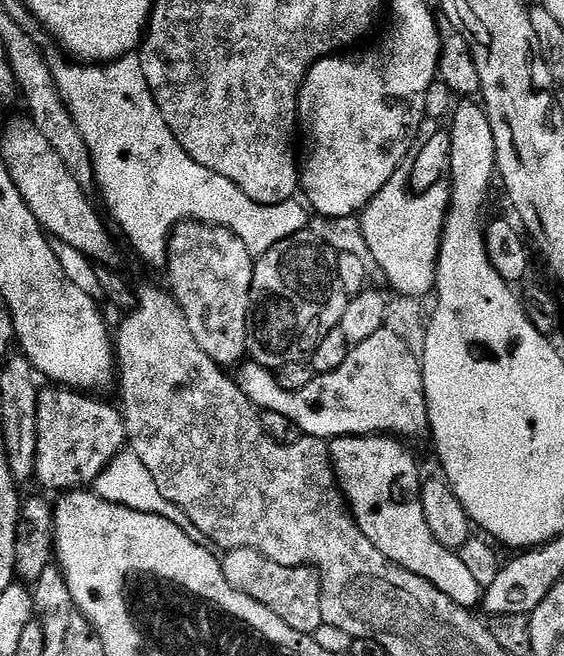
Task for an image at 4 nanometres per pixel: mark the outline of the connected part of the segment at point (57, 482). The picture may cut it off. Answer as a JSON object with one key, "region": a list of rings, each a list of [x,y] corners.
{"region":[[[67,386],[41,387],[38,394],[38,454],[36,455],[35,483],[49,488],[55,494],[67,494],[73,490],[84,490],[95,485],[98,474],[119,452],[125,451],[128,435],[124,425],[124,414],[119,407],[95,400],[95,395],[85,394]]]}

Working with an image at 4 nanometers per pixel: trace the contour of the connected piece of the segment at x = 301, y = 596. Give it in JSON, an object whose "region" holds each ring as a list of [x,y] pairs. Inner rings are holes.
{"region":[[[249,548],[227,549],[223,553],[220,565],[226,582],[230,582],[230,586],[234,590],[238,590],[242,594],[254,598],[254,602],[262,602],[262,606],[274,610],[274,614],[278,614],[278,618],[282,618],[282,622],[286,622],[286,626],[294,626],[294,630],[311,634],[318,630],[318,626],[325,624],[324,615],[320,609],[322,606],[320,574],[315,568],[282,566],[278,562],[258,554],[258,550]]]}

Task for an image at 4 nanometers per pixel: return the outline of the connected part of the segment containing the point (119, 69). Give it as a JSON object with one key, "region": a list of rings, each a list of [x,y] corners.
{"region":[[[58,52],[58,55],[52,56],[50,63],[52,65],[52,73],[54,74],[54,82],[58,86],[58,90],[62,94],[62,98],[66,102],[66,106],[70,110],[70,114],[74,118],[74,122],[78,126],[78,130],[82,134],[82,138],[86,142],[86,146],[90,150],[90,158],[92,159],[92,169],[96,175],[94,184],[100,192],[104,195],[104,204],[108,207],[107,215],[113,216],[116,219],[116,224],[122,231],[128,235],[128,240],[132,243],[132,248],[145,260],[148,264],[163,265],[168,258],[168,240],[172,236],[172,232],[180,224],[186,220],[196,220],[199,224],[215,224],[217,228],[229,228],[238,238],[242,238],[242,242],[246,242],[246,250],[250,250],[250,254],[254,258],[259,258],[262,254],[266,254],[266,250],[270,250],[278,242],[282,242],[286,238],[296,236],[299,232],[305,231],[308,228],[311,235],[319,238],[320,241],[326,242],[328,246],[336,253],[351,253],[361,258],[363,265],[366,266],[369,283],[377,289],[384,289],[383,287],[389,284],[395,291],[395,295],[409,296],[415,298],[424,298],[424,295],[431,293],[436,287],[436,260],[440,257],[440,242],[444,238],[444,224],[448,219],[448,214],[452,206],[452,190],[447,183],[441,182],[430,186],[426,191],[417,194],[410,190],[411,176],[413,174],[413,166],[417,156],[422,152],[424,146],[434,138],[436,133],[442,130],[439,121],[432,118],[425,117],[422,125],[418,128],[418,134],[412,140],[411,146],[408,148],[408,156],[396,168],[394,174],[387,180],[386,186],[382,186],[382,190],[376,197],[374,197],[368,207],[364,209],[362,215],[359,217],[343,216],[342,218],[332,218],[329,216],[313,217],[311,226],[308,226],[308,216],[310,212],[307,207],[299,199],[293,198],[282,202],[281,204],[259,204],[254,202],[246,194],[242,194],[242,190],[238,190],[238,186],[234,186],[234,182],[230,182],[230,178],[222,178],[222,174],[214,174],[214,170],[206,170],[206,166],[198,166],[198,162],[194,162],[194,158],[190,158],[190,154],[186,154],[186,150],[182,150],[182,146],[178,142],[178,138],[174,138],[174,134],[170,134],[170,126],[166,126],[166,122],[162,118],[162,114],[158,110],[158,102],[154,102],[154,94],[150,90],[150,86],[146,82],[146,74],[140,65],[140,57],[136,54],[129,54],[121,56],[119,60],[111,61],[103,66],[94,64],[85,64],[77,62],[75,59],[69,58],[67,55]]]}

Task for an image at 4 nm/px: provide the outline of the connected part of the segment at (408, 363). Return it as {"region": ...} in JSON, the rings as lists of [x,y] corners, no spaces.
{"region":[[[386,327],[366,338],[366,342],[355,345],[338,370],[313,375],[310,386],[301,392],[282,390],[273,369],[255,362],[241,363],[238,371],[242,394],[250,398],[257,410],[290,418],[304,436],[326,441],[338,436],[377,434],[408,438],[404,436],[420,436],[429,431],[422,360],[415,357],[401,338]]]}

